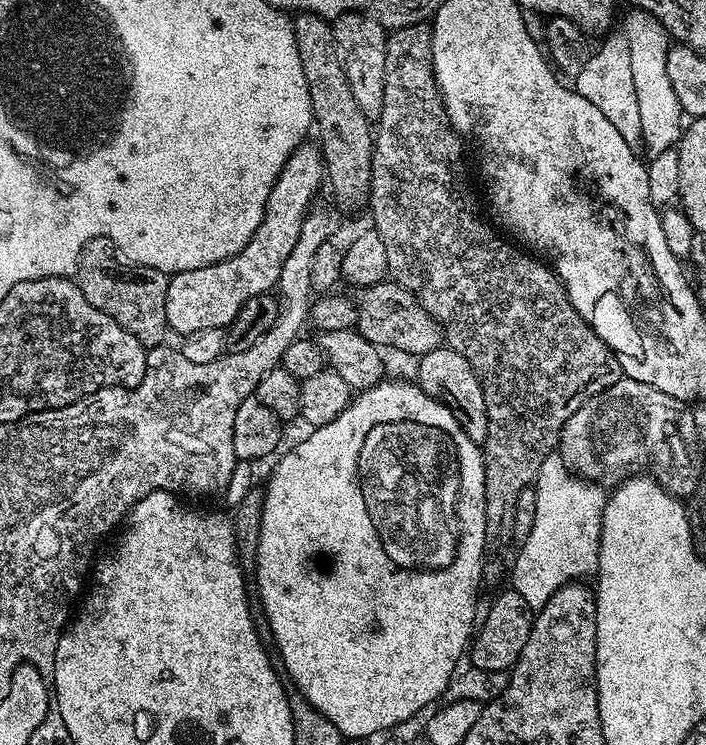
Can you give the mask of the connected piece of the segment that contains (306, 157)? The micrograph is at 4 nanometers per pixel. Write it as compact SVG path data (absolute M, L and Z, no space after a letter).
M305 142L298 145L290 154L286 166L282 166L282 174L278 174L278 178L270 190L270 198L262 222L258 226L254 238L250 238L250 242L246 242L244 249L222 262L202 266L198 270L177 272L169 279L166 290L166 322L173 333L180 332L179 335L185 337L198 330L227 329L228 323L236 317L238 310L242 310L242 306L250 297L271 293L279 285L282 266L286 263L286 258L290 258L290 250L294 250L294 242L298 242L304 213L313 204L314 197L317 195L315 192L319 190L320 183L323 185L326 180L324 157L320 155L319 147L315 143L311 143Z

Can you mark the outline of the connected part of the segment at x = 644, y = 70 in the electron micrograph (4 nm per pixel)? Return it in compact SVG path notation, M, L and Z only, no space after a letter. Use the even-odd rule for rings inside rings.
M640 8L628 10L622 30L626 34L626 42L630 42L630 75L634 78L634 94L638 94L638 114L642 118L642 148L648 151L649 157L654 157L662 154L662 150L676 148L682 135L678 94L674 94L666 74L670 37L650 13Z

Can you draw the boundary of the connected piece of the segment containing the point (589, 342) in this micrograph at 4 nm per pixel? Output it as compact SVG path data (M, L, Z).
M420 26L395 29L388 36L384 101L374 132L371 227L382 238L382 246L386 246L388 276L416 295L420 305L444 329L447 347L462 354L482 382L488 419L482 445L486 538L488 548L494 550L512 540L518 494L535 485L538 470L542 470L542 462L559 445L560 429L570 414L586 403L589 393L614 386L622 373L620 359L602 342L591 323L574 310L555 271L523 247L507 239L499 240L497 229L484 223L464 169L460 143L461 137L448 123L448 114L440 100L436 75L432 73L432 45L425 29L424 32Z

